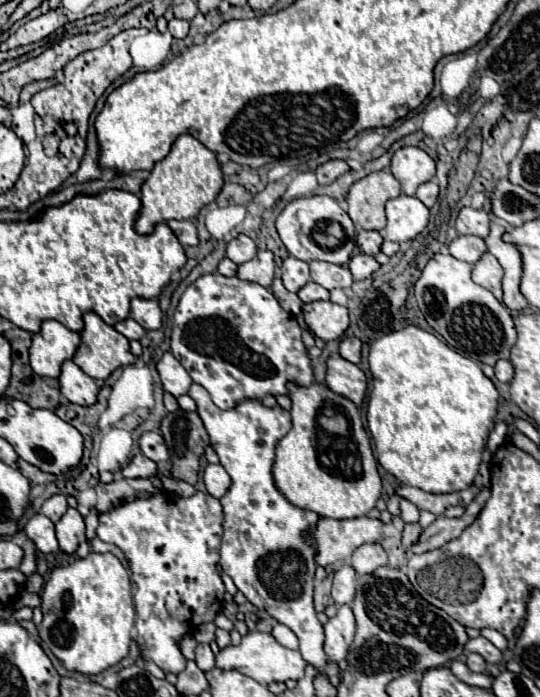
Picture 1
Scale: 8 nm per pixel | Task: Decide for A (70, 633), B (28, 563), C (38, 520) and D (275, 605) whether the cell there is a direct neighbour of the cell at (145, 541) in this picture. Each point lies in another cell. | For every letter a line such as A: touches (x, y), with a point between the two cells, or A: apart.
A: touches (134, 610)
B: apart
C: apart
D: touches (222, 529)

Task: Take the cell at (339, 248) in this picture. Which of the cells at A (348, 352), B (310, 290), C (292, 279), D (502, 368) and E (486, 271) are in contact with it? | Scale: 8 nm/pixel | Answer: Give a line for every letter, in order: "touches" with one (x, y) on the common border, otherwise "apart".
A: apart
B: apart
C: touches (298, 258)
D: apart
E: apart

